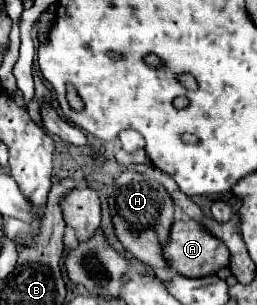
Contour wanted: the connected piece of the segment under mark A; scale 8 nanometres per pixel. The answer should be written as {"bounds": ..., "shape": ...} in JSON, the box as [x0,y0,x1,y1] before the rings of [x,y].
{"bounds":[162,219,230,277],"shape":[[[190,219],[172,223],[168,241],[162,243],[162,253],[164,253],[166,263],[184,277],[206,277],[206,275],[216,273],[218,269],[226,267],[228,259],[230,259],[228,249],[216,237],[212,237],[200,223],[190,221]]]}

